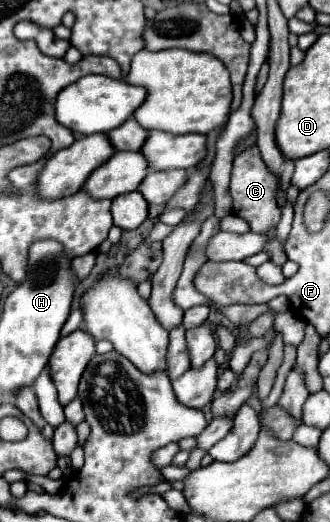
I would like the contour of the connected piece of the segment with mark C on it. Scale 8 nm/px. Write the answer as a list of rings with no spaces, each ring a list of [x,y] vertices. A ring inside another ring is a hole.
[[[256,145],[246,149],[244,153],[240,153],[234,159],[234,167],[232,167],[232,179],[230,179],[230,195],[232,195],[232,201],[234,201],[232,203],[232,213],[246,219],[254,233],[268,233],[268,231],[276,229],[276,225],[280,221],[280,215],[282,215],[282,211],[276,205],[278,185],[280,185],[280,177],[274,175],[266,167],[266,163],[262,161]]]

